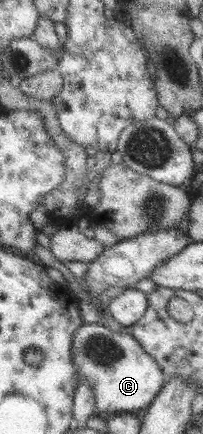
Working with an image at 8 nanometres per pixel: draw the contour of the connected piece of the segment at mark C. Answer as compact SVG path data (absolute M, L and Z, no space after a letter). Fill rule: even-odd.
M97 321L83 323L71 337L71 361L79 378L92 389L93 415L135 413L149 406L165 384L161 368L142 350L128 330L126 333L114 333Z

